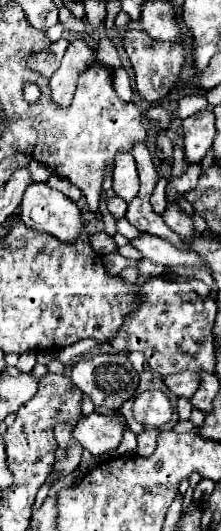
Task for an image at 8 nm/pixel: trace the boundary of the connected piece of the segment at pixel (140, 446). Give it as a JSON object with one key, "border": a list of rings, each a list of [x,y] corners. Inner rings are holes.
{"border":[[[147,429],[139,433],[137,435],[137,455],[149,457],[157,447],[157,435],[159,435],[159,429]]]}

